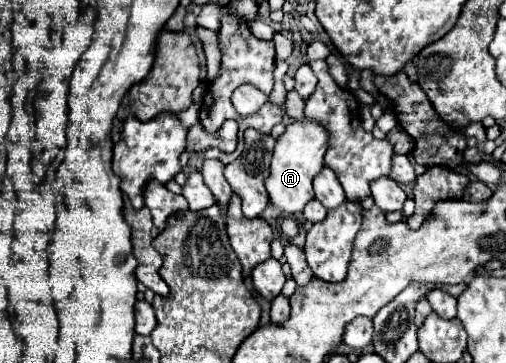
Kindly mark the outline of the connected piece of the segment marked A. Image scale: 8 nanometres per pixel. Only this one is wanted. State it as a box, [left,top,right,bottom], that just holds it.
[267,119,329,215]

